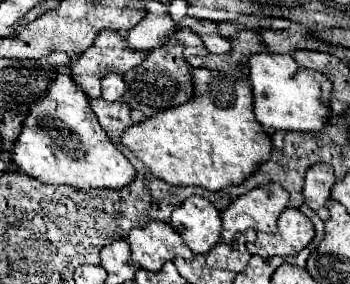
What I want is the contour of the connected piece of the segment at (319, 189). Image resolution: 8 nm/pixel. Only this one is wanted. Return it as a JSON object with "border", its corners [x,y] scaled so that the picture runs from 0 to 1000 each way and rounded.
{"border":[[[926,574],[891,581],[874,609],[874,644],[869,644],[869,708],[874,722],[909,750],[920,778],[937,778],[943,750],[931,736],[931,701],[943,701],[943,665],[954,651],[954,595]]]}

